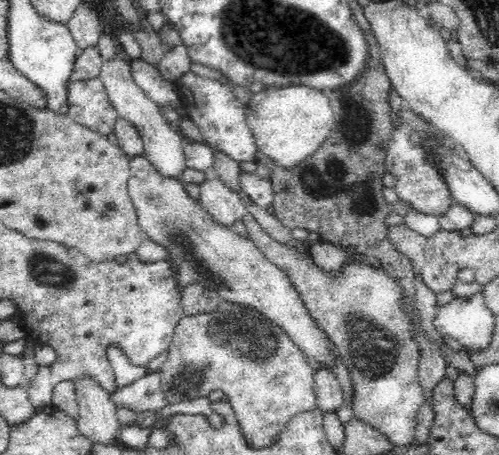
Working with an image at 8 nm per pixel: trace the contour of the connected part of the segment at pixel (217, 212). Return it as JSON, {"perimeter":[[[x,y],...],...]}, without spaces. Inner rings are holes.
{"perimeter":[[[218,176],[200,184],[200,202],[218,224],[228,228],[234,222],[244,222],[244,216],[248,216],[242,194],[230,190]]]}

